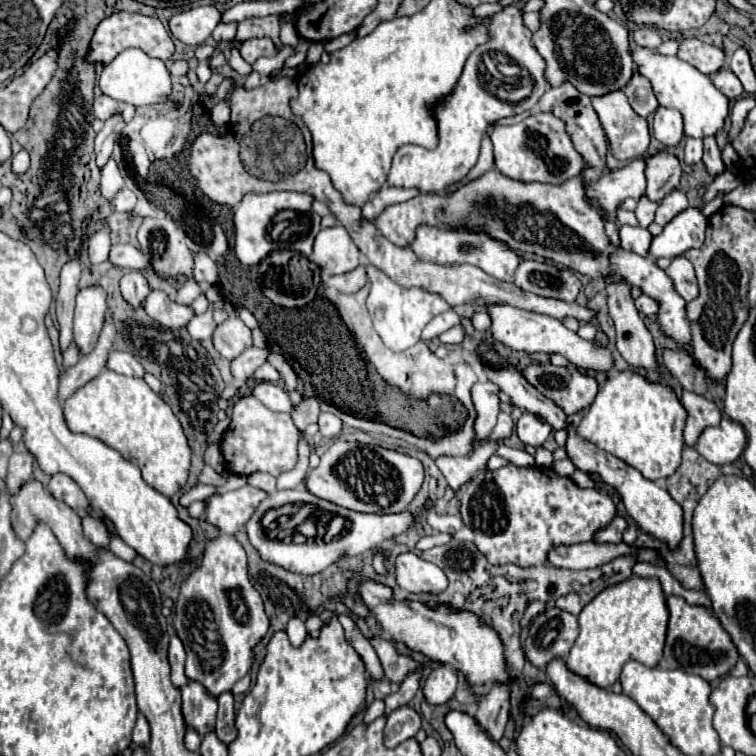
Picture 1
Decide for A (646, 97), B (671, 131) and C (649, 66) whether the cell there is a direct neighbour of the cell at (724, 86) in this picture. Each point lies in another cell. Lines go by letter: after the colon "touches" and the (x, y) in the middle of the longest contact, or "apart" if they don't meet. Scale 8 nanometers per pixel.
A: apart
B: apart
C: touches (718, 89)

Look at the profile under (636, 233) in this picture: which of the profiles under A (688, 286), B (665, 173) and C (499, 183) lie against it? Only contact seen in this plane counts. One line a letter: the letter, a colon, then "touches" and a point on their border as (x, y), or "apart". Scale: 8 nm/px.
A: apart
B: apart
C: touches (637, 254)

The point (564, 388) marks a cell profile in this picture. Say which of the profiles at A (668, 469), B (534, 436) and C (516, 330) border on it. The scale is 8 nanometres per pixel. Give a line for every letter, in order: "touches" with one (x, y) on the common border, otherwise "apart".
A: touches (594, 397)
B: apart
C: touches (575, 366)

